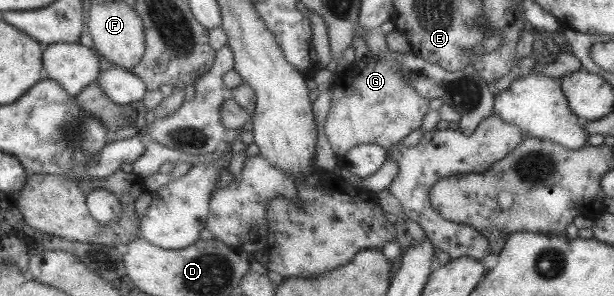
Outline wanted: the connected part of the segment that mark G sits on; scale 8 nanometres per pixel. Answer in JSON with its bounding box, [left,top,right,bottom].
[324,57,429,157]

